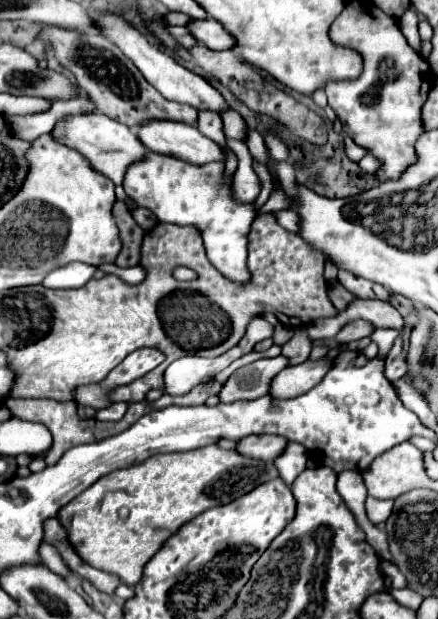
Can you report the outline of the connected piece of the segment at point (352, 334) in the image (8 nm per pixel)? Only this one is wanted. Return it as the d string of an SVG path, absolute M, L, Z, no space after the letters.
M357 319L357 321L351 321L347 323L339 335L335 337L335 343L349 343L349 341L357 341L357 339L363 339L363 337L371 337L371 331L375 331L375 325L371 321L365 321L365 319Z

